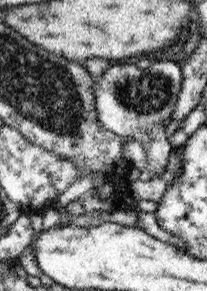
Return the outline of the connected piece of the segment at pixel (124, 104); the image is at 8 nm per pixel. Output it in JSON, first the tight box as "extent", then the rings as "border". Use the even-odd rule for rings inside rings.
{"extent":[94,61,182,181],"border":[[[156,61],[142,70],[135,64],[110,64],[110,68],[96,79],[94,84],[94,107],[97,124],[124,140],[138,140],[148,153],[148,166],[141,171],[140,181],[149,181],[165,173],[172,147],[165,129],[172,121],[172,110],[178,102],[182,86],[182,67],[171,61]]]}

